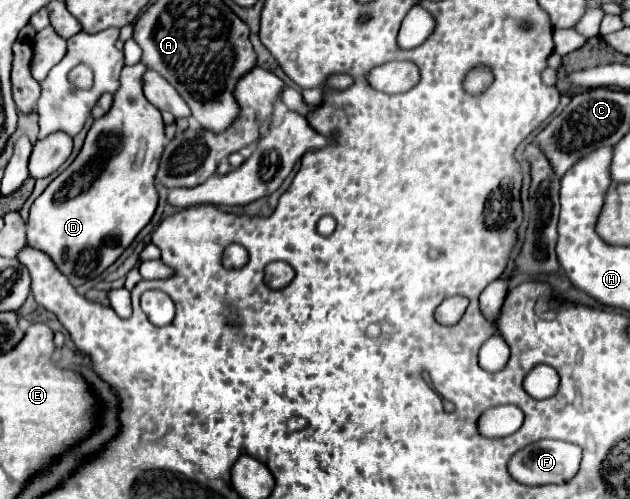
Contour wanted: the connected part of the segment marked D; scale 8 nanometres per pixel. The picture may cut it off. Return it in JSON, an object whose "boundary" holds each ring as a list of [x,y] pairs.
{"boundary":[[[142,62],[122,68],[120,86],[114,92],[114,104],[110,112],[94,120],[76,160],[48,184],[48,188],[34,200],[30,208],[26,236],[28,246],[38,248],[54,258],[56,266],[62,274],[66,274],[72,286],[82,286],[112,266],[132,244],[138,232],[150,222],[156,210],[158,190],[154,178],[164,152],[164,122],[160,110],[152,106],[142,92],[142,78],[146,70],[148,66]]]}

